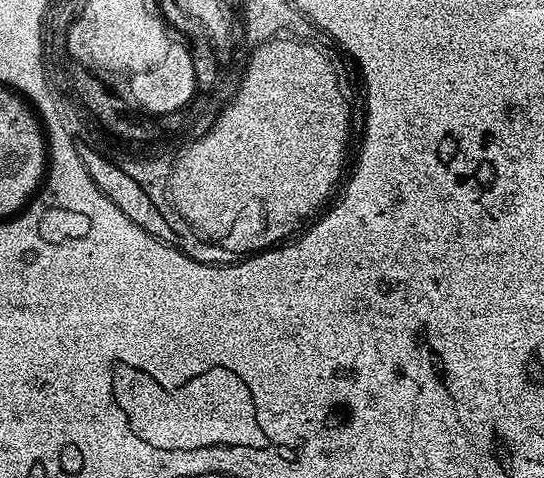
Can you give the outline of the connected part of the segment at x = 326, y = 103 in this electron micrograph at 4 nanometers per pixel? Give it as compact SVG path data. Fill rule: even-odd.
M300 38L266 40L265 43L258 44L252 49L248 59L253 63L253 68L249 68L249 72L243 74L245 88L241 88L241 96L237 96L237 104L233 104L233 108L225 112L223 124L217 124L217 128L213 128L213 136L209 136L209 140L201 140L198 148L185 152L185 156L179 157L181 164L177 164L177 172L173 172L173 185L167 189L167 204L168 207L169 204L173 207L170 209L175 215L189 216L189 220L193 220L193 224L197 224L201 232L209 232L209 236L213 236L213 240L221 240L225 248L233 248L234 258L244 258L288 241L310 217L320 213L330 203L334 195L333 187L337 183L337 187L342 183L343 173L346 171L345 151L349 148L349 119L353 116L353 108L349 105L349 92L345 89L346 81L343 76L333 76L333 68L329 68L325 56L317 56L313 48L304 48Z

